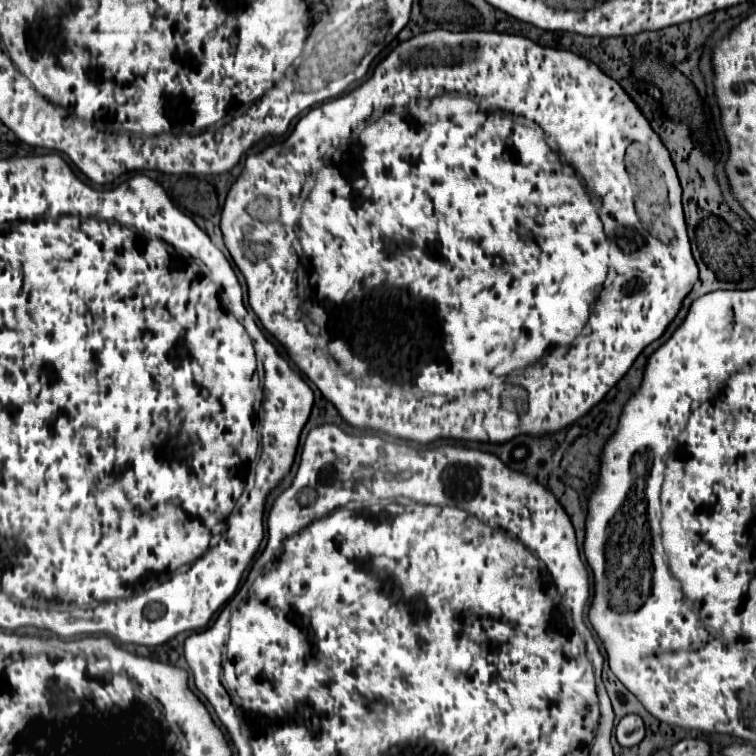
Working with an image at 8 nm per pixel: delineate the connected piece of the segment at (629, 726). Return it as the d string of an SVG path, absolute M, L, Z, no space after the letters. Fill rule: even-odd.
M636 714L624 716L616 726L616 740L620 746L636 746L644 738L644 722Z

